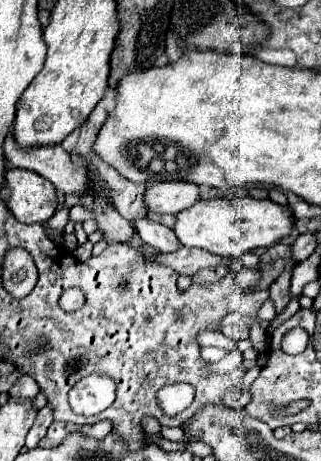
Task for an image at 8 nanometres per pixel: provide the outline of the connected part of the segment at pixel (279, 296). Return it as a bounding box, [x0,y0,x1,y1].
[269,270,291,314]

